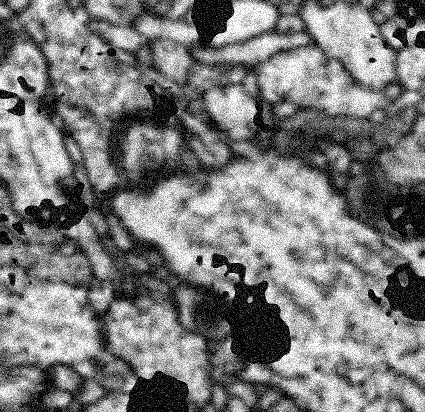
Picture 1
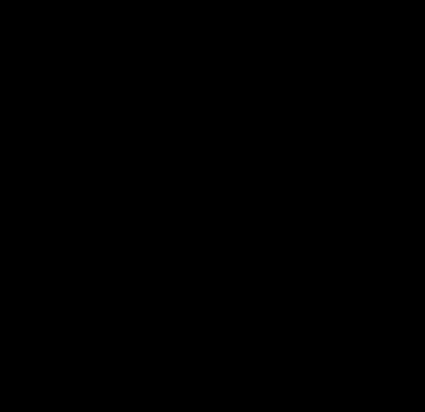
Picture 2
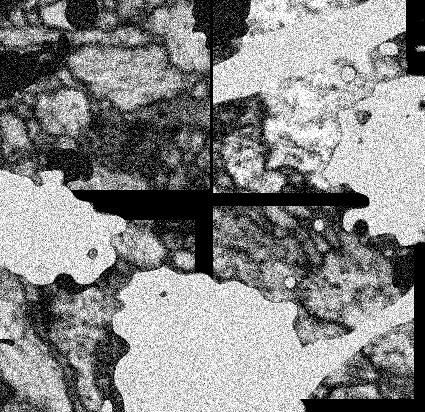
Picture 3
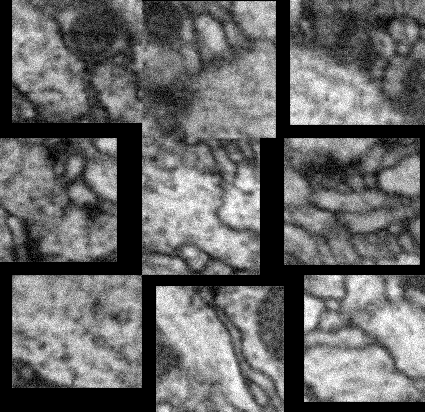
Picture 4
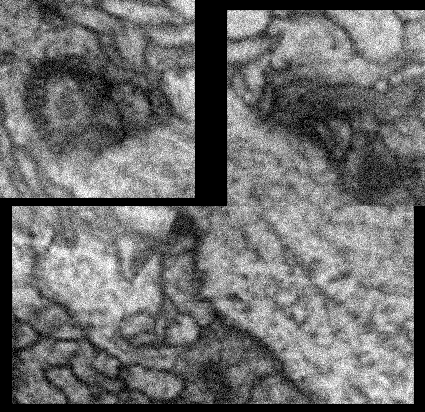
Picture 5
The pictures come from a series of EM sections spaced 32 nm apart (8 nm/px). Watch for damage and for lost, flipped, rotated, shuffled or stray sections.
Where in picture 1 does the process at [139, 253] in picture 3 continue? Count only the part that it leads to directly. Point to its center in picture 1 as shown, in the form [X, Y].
[106, 0]

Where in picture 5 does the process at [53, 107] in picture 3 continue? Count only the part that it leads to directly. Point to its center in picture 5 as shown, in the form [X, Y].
[187, 92]

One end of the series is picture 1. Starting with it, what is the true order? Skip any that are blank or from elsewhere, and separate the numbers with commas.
1, 5, 4, 3

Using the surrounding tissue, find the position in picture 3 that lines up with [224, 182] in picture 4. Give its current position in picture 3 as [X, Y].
[311, 274]

